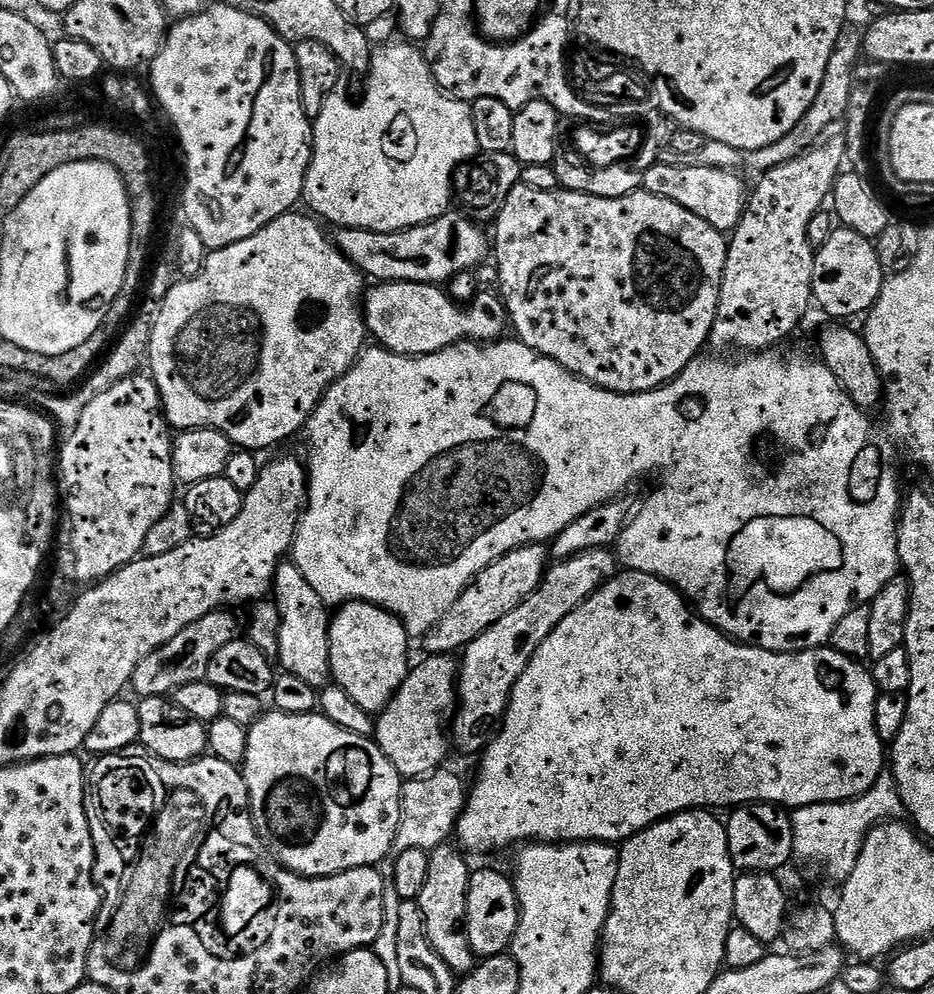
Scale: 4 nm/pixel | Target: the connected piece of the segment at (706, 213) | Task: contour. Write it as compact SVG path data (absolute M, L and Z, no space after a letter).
M657 162L642 174L643 191L658 194L658 198L670 198L670 202L678 202L678 206L686 206L690 214L698 214L714 230L731 234L736 231L738 222L748 206L750 195L749 185L744 185L744 180L739 171L731 168L711 168L698 166L691 162L676 162L680 164L664 164Z

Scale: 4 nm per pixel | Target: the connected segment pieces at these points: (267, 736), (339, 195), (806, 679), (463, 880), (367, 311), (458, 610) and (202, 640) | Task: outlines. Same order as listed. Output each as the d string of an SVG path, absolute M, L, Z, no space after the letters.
M268 710L248 728L248 750L242 771L248 787L248 806L252 810L252 821L256 832L260 835L260 839L268 845L269 852L283 868L289 868L291 872L297 872L299 876L333 876L355 868L377 867L393 855L392 847L401 822L402 777L386 753L377 746L375 739L362 734L354 734L350 730L342 730L342 726L334 726L334 722L330 722L322 714L307 712L299 716L298 714L286 714L279 710Z
M389 42L379 45L373 51L372 64L368 67L366 79L368 85L364 88L364 97L361 98L360 104L351 104L348 96L344 93L343 87L338 87L332 91L330 98L322 106L322 114L314 118L312 126L312 161L306 174L304 183L303 199L308 200L308 204L313 208L321 221L339 225L340 228L365 228L375 232L397 232L403 228L413 228L419 224L425 224L431 220L438 219L449 211L450 204L448 199L454 196L454 177L456 169L464 164L467 160L472 159L478 152L478 138L474 138L474 118L472 117L471 107L465 101L455 100L453 96L447 96L444 91L436 84L436 79L432 76L432 67L426 62L423 51L415 43Z
M621 571L604 581L582 606L558 622L546 642L538 646L534 658L530 658L530 666L522 670L522 678L518 678L508 700L502 727L482 753L480 778L467 793L467 804L455 825L455 839L459 847L469 853L492 852L495 848L506 848L510 844L524 846L529 842L575 844L599 840L615 845L680 812L728 810L733 806L759 803L779 804L795 810L811 804L858 799L871 790L886 770L886 742L874 726L877 695L871 671L859 660L851 660L830 646L807 648L805 652L771 652L755 644L742 644L703 620L678 588L645 572Z
M445 842L428 852L430 874L422 886L419 904L430 946L455 974L467 974L476 967L478 957L470 946L466 921L468 919L468 887L473 869L468 868L469 857L455 843Z
M380 282L367 289L362 301L364 323L368 325L371 339L379 347L386 348L389 352L397 352L399 356L425 356L465 342L496 342L507 333L504 331L509 331L508 309L504 307L503 299L499 295L491 296L490 293L483 292L467 306L461 306L443 287L435 284Z
M547 543L526 544L498 558L489 568L472 577L458 602L454 602L452 609L428 631L422 644L425 644L427 651L434 656L459 653L467 648L470 642L474 642L478 634L490 630L494 622L506 618L510 610L518 610L518 606L522 606L522 602L530 598L530 594L537 592L549 567L550 548Z
M221 610L206 614L198 618L198 622L186 626L182 634L174 634L170 642L146 654L146 658L142 658L142 662L138 662L134 670L130 685L131 691L136 691L137 697L140 698L146 696L168 698L182 686L190 686L190 682L205 679L210 670L210 658L214 658L214 654L218 654L218 650L222 650L222 646L226 646L231 640L241 639L242 624L240 628L240 620L232 612L235 611Z

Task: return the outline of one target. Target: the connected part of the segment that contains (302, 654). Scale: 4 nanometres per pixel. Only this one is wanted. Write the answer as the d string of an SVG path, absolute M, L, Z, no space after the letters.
M281 562L272 579L272 592L280 611L278 630L278 664L283 671L304 679L317 690L325 688L332 680L330 666L330 608L318 598L318 590L302 578L302 570L294 562Z

